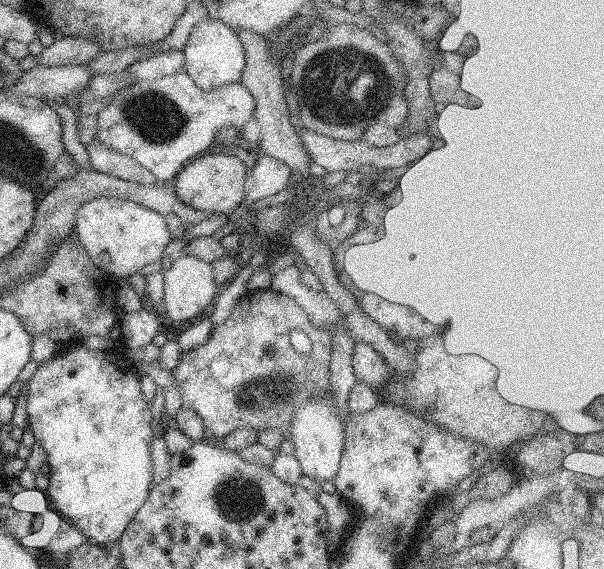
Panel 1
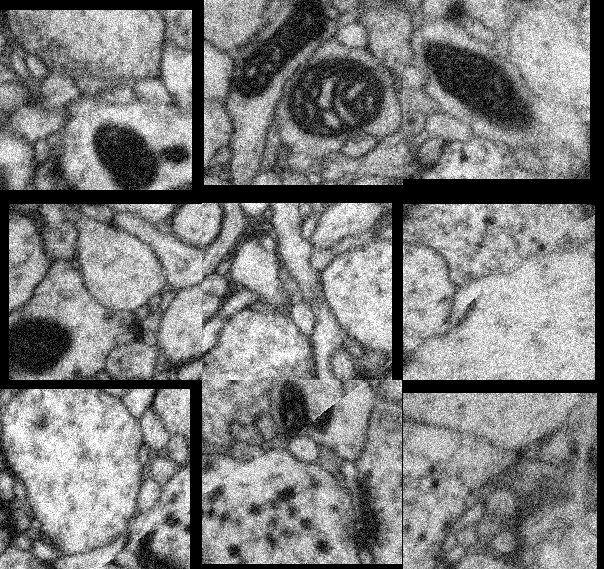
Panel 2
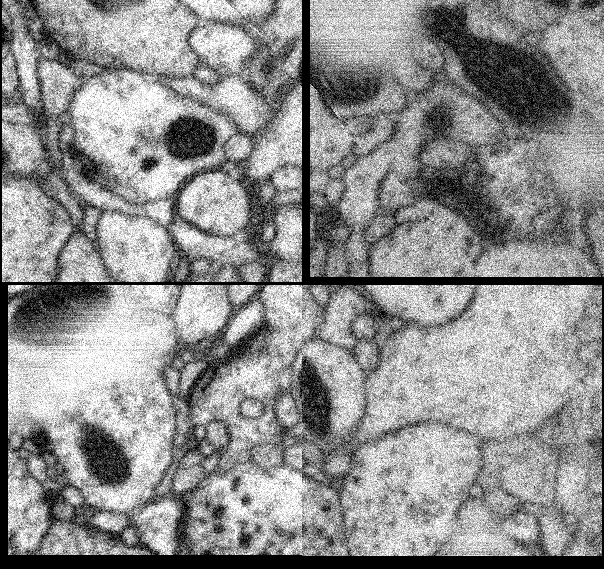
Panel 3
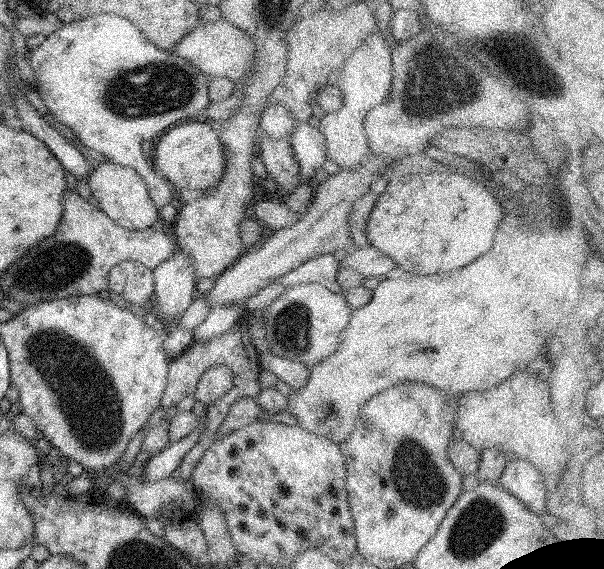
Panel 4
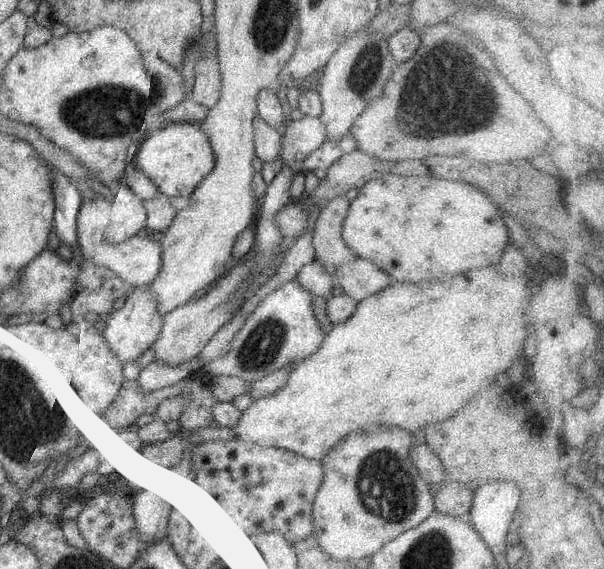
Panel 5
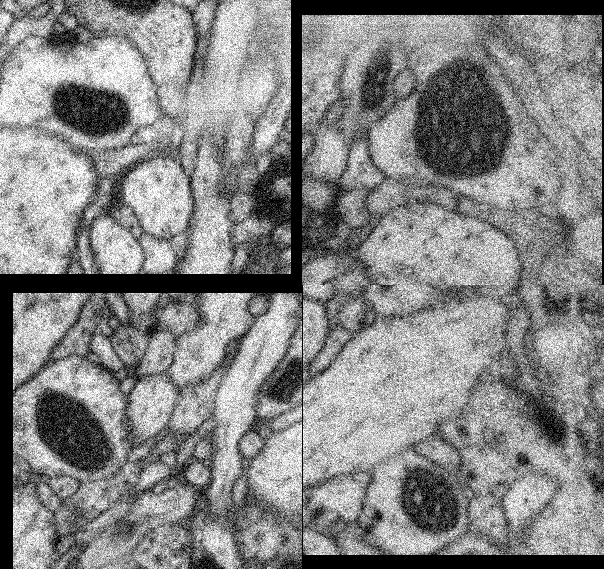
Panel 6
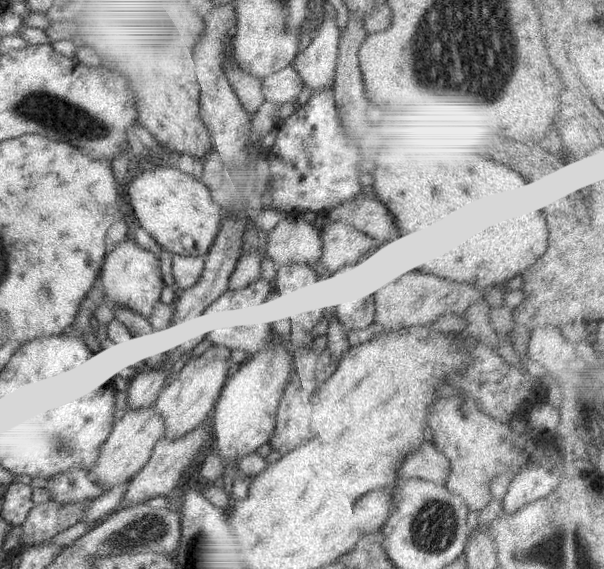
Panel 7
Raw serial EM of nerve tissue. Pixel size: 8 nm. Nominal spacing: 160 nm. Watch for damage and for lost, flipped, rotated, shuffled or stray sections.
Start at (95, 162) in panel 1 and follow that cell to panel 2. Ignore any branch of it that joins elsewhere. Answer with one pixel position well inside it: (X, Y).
(185, 266)

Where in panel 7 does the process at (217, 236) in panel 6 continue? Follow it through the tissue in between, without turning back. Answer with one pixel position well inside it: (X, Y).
(186, 404)

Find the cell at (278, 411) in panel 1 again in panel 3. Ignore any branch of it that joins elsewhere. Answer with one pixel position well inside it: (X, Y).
(296, 315)

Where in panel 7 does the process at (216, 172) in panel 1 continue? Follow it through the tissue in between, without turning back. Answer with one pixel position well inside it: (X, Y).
(175, 211)

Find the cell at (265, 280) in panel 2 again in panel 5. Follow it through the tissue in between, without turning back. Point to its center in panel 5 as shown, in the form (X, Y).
(267, 143)

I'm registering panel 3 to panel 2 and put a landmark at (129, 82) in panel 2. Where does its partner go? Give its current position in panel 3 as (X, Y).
(161, 67)

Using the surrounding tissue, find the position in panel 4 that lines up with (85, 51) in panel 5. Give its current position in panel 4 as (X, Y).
(84, 39)

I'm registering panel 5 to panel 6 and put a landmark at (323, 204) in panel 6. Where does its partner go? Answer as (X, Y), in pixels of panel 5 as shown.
(316, 155)

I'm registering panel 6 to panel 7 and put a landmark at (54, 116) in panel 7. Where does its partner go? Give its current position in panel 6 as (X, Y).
(59, 94)

